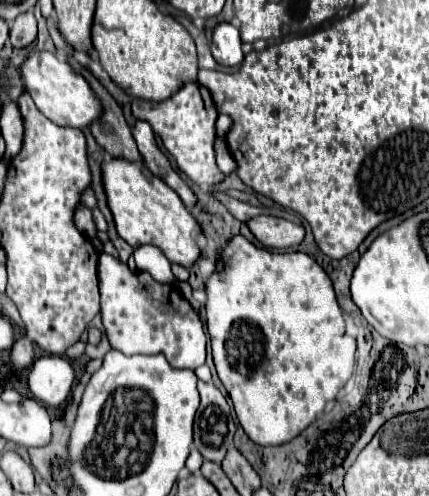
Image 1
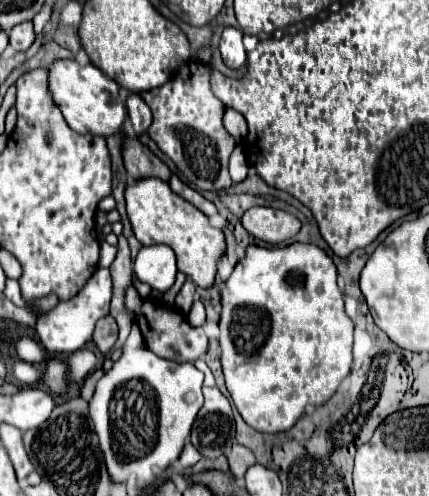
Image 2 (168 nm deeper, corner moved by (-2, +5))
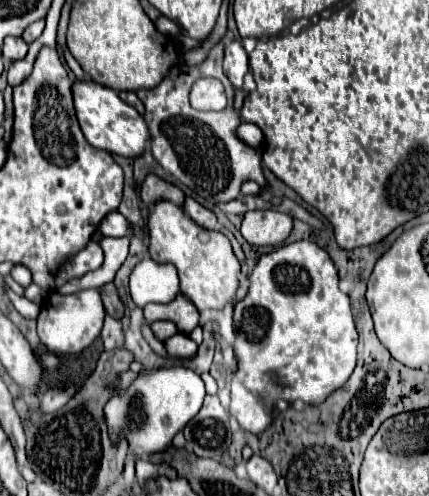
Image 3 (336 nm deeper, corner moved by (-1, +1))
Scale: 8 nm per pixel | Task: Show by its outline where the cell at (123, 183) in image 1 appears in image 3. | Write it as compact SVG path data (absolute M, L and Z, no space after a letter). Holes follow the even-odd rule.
M158 202L158 206L150 206L148 250L152 260L172 262L178 268L180 292L192 300L198 310L224 308L234 300L240 262L232 252L230 240L218 230L202 230L180 206L174 206L172 202Z

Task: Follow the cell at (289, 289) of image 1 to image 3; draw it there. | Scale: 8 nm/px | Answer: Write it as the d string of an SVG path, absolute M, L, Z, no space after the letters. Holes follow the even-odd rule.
M306 240L286 244L258 258L248 276L248 292L234 306L234 356L238 364L230 382L230 414L238 420L240 428L252 434L262 434L262 430L274 422L279 400L288 404L296 400L318 404L350 378L356 366L358 332L352 316L350 293L347 295L340 290L340 277L330 256L318 244Z

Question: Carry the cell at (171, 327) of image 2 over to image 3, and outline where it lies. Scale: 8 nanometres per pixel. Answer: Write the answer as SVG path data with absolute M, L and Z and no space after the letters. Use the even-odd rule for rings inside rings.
M182 332L164 340L164 346L166 346L166 352L174 358L188 358L188 356L194 356L198 352L198 344Z

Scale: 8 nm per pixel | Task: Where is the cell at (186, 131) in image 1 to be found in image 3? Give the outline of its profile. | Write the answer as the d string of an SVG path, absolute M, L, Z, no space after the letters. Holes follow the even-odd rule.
M216 44L208 58L198 66L186 66L184 62L172 66L168 76L150 90L138 90L138 98L144 102L144 118L150 130L150 152L160 162L160 166L170 172L184 186L194 190L200 198L208 202L228 202L238 198L240 186L244 180L254 180L260 186L266 186L262 166L260 166L260 150L246 146L234 134L240 118L232 108L234 88L230 86L224 70L224 44ZM198 78L218 78L226 86L228 108L222 112L200 112L190 106L190 88Z

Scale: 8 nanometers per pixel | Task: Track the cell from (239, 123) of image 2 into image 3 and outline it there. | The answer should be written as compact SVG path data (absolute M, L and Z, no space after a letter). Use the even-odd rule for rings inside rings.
M242 122L242 124L238 126L236 134L238 134L238 138L242 138L242 142L246 142L246 144L250 144L250 146L254 146L254 148L262 146L262 140L264 140L264 138L262 138L262 132L260 132L260 128L254 126L254 124Z

